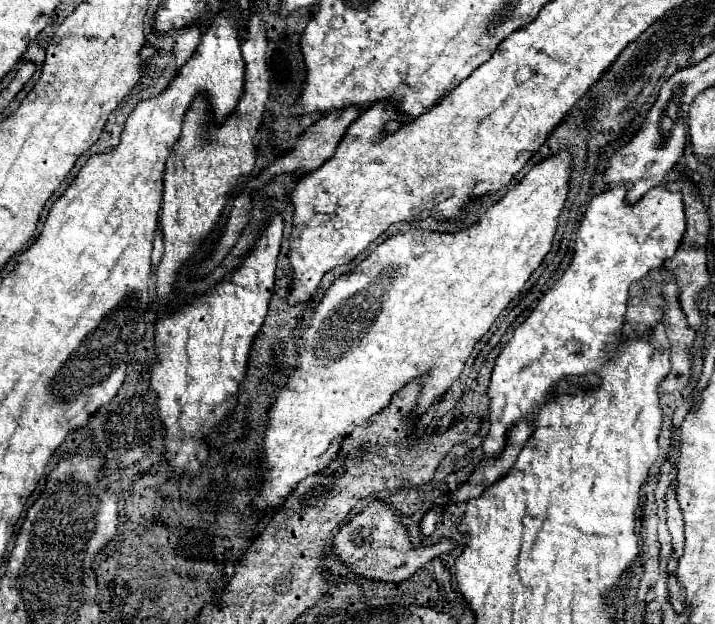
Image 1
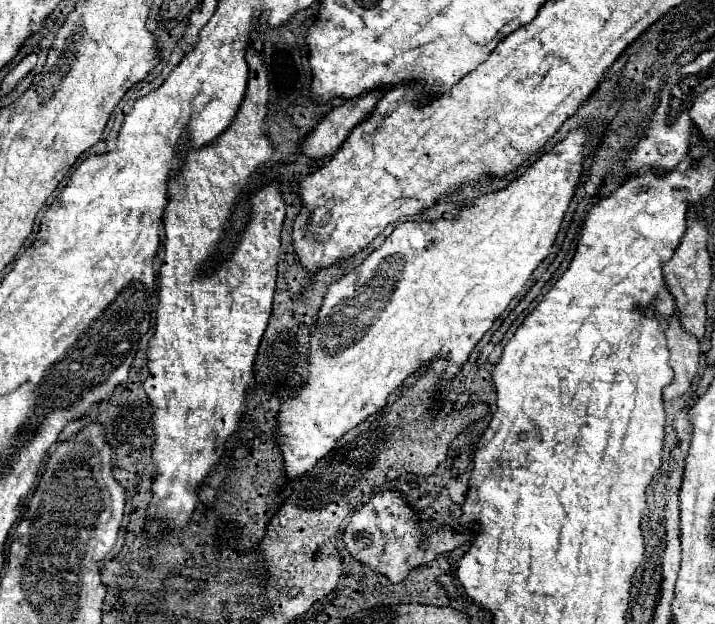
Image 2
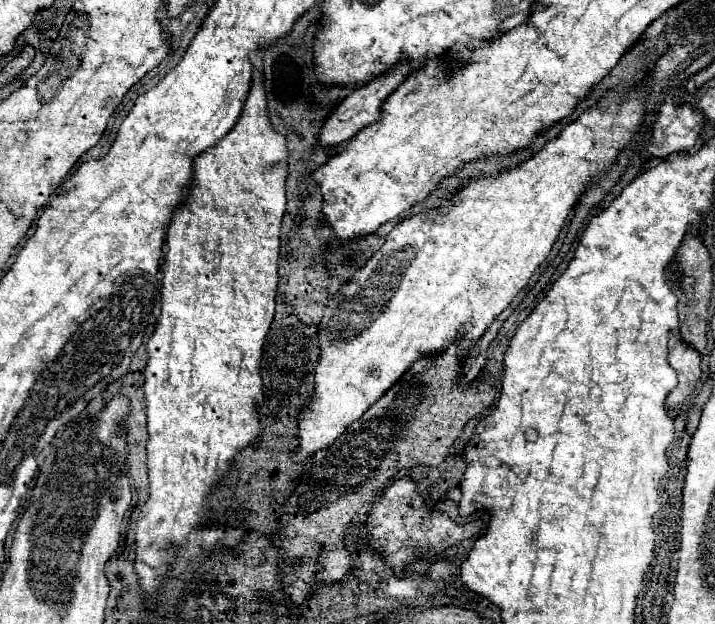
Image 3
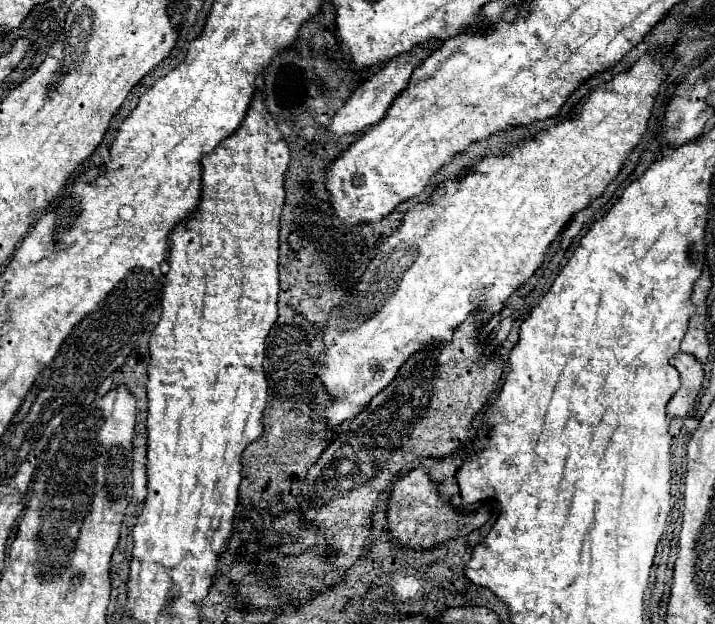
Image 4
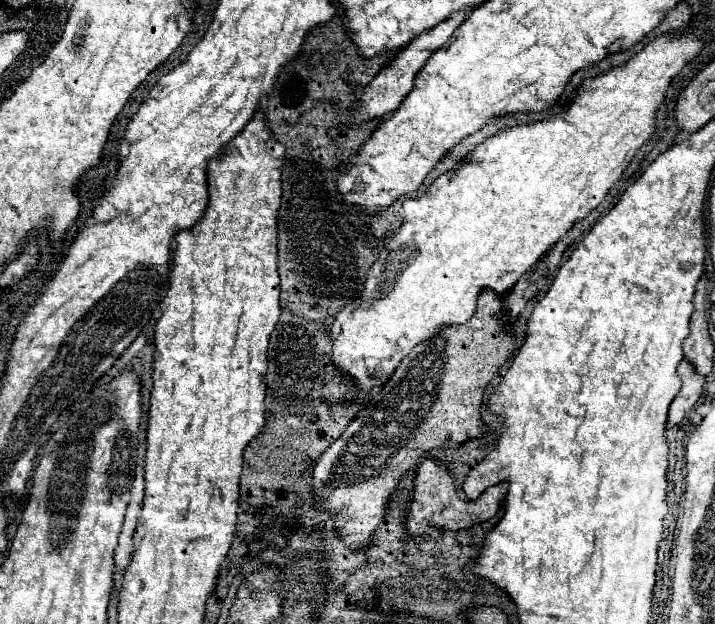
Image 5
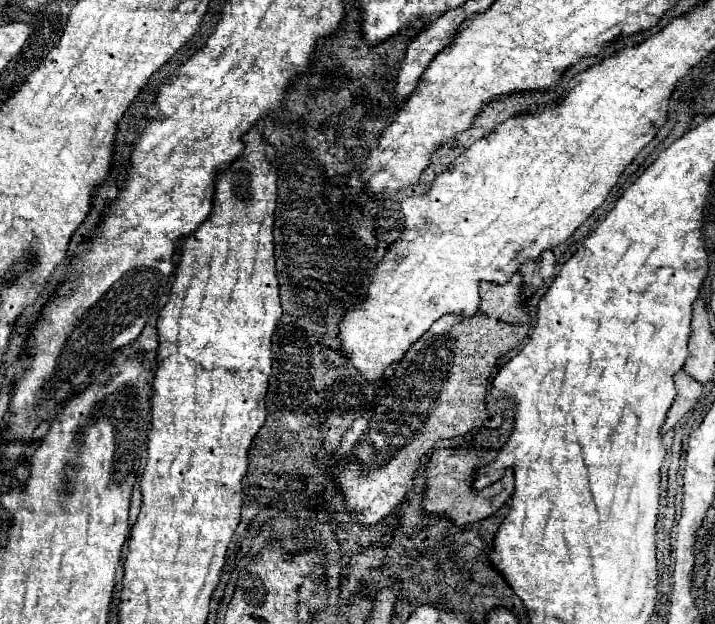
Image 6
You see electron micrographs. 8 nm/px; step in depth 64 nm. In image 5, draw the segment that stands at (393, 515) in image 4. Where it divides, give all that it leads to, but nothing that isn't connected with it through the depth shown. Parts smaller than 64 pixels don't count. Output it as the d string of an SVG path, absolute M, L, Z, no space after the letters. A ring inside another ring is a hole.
M426 458L416 472L416 484L414 484L414 498L412 498L412 510L408 514L408 532L414 536L422 536L426 532L426 524L444 528L444 530L462 530L462 528L470 528L474 524L486 522L490 520L498 508L504 502L504 496L508 492L508 484L496 484L492 488L488 488L486 492L482 492L476 500L468 500L468 498L460 498L458 496L458 486L456 486L456 478L450 472L448 464L442 462L440 458Z

